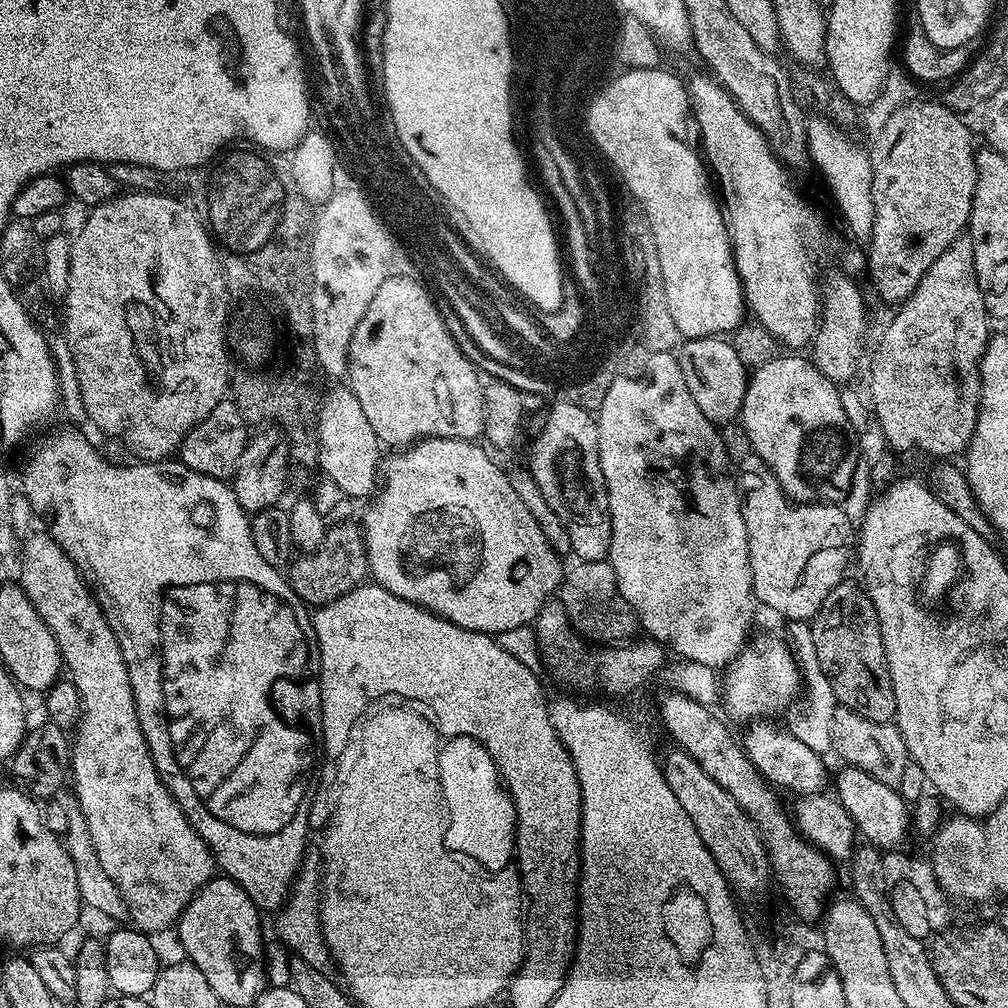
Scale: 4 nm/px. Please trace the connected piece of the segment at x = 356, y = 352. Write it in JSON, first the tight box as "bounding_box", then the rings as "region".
{"bounding_box":[346,280,484,450],"region":[[[391,280],[391,283],[384,284],[380,288],[380,293],[376,296],[371,311],[362,314],[361,321],[353,330],[353,337],[349,342],[346,384],[352,389],[354,398],[358,398],[358,403],[362,405],[362,414],[366,414],[366,418],[370,421],[370,430],[374,430],[376,439],[380,441],[381,445],[388,447],[389,444],[389,449],[400,450],[405,446],[415,444],[418,440],[427,440],[430,436],[475,441],[484,431],[484,384],[482,379],[480,380],[479,374],[476,373],[475,366],[468,359],[465,352],[454,348],[452,341],[445,336],[444,328],[441,327],[436,312],[432,311],[432,305],[425,300],[424,292],[421,292],[415,284],[408,283],[408,280]]]}

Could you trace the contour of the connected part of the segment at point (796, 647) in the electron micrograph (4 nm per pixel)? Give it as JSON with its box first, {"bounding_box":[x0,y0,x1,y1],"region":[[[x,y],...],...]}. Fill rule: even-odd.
{"bounding_box":[786,621,838,756],"region":[[[791,621],[788,628],[790,628],[789,645],[800,668],[802,693],[786,714],[786,719],[788,719],[786,727],[810,750],[824,756],[832,749],[831,723],[833,722],[834,710],[838,705],[829,679],[826,678],[826,674],[822,673],[822,668],[818,665],[811,625],[805,621]]]}

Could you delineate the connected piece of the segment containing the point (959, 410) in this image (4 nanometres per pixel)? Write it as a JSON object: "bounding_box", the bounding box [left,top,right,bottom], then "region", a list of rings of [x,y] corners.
{"bounding_box":[868,233,990,458],"region":[[[961,233],[950,242],[950,246],[938,257],[938,262],[926,270],[922,282],[910,294],[910,298],[904,301],[895,309],[896,317],[888,324],[888,329],[884,332],[884,337],[880,340],[880,345],[876,348],[876,353],[872,356],[872,373],[868,376],[868,392],[872,395],[872,408],[876,411],[876,420],[880,423],[880,432],[884,435],[884,440],[896,452],[925,452],[932,458],[956,458],[960,452],[963,453],[972,440],[972,435],[976,429],[976,419],[980,409],[980,359],[990,339],[988,323],[990,317],[986,306],[982,302],[982,290],[978,290],[978,278],[974,270],[974,242],[967,233]]]}

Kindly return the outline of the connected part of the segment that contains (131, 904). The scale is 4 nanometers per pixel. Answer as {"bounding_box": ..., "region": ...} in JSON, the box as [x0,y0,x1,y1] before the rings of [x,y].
{"bounding_box":[18,531,212,934],"region":[[[39,531],[25,544],[23,541],[18,556],[18,583],[26,598],[30,598],[34,610],[38,610],[46,622],[50,634],[54,634],[63,663],[67,671],[68,668],[72,671],[70,680],[81,696],[80,723],[74,729],[74,739],[70,744],[70,780],[85,814],[98,859],[128,905],[131,923],[145,934],[164,932],[179,921],[197,890],[212,879],[212,851],[192,829],[186,814],[182,814],[178,802],[170,790],[166,790],[154,766],[138,722],[134,694],[130,690],[130,674],[126,674],[126,662],[122,658],[118,638],[114,630],[110,630],[103,608],[76,563],[56,545],[47,531]]]}

